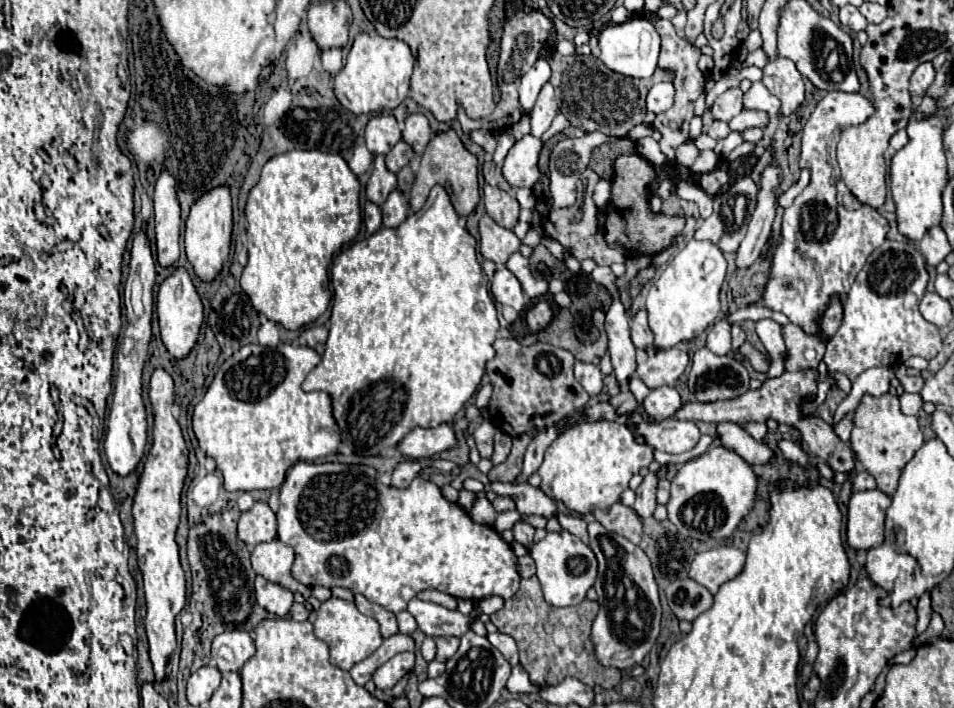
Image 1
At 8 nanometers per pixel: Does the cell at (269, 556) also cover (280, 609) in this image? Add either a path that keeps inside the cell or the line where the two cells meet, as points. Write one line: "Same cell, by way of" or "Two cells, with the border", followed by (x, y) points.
Two cells, with the border (256, 575), (261, 575), (261, 577), (273, 583), (280, 583), (283, 587), (294, 591), (294, 593)

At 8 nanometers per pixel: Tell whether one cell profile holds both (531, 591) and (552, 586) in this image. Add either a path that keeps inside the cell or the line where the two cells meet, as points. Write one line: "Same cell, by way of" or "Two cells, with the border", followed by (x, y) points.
Two cells, with the border (536, 574), (540, 581), (545, 601), (549, 605), (553, 605), (553, 607), (577, 606), (586, 598)

